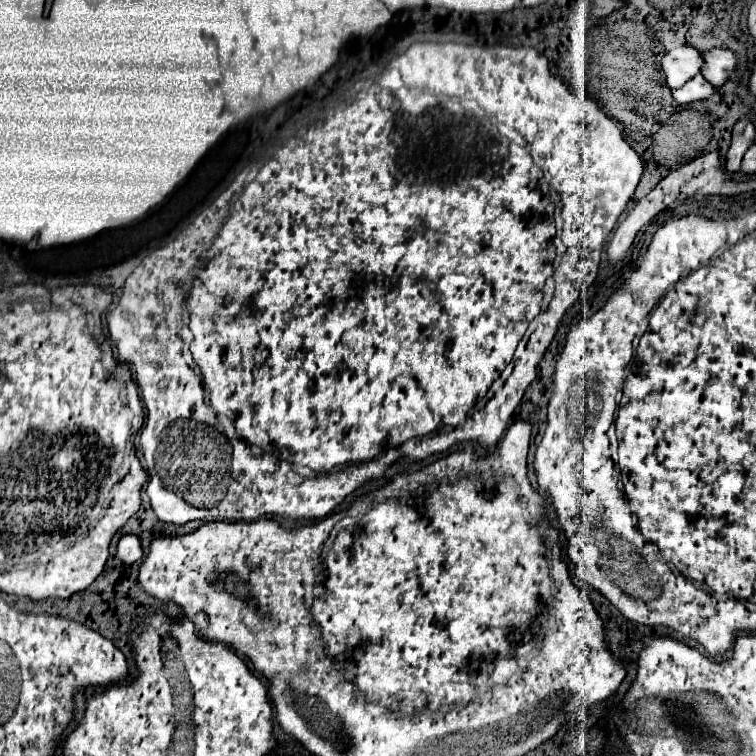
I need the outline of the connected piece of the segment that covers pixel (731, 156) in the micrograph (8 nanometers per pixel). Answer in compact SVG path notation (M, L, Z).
M741 118L735 128L733 128L733 136L731 136L731 146L725 154L725 172L737 172L743 154L747 152L747 148L753 144L755 138L755 124L751 122L751 118Z

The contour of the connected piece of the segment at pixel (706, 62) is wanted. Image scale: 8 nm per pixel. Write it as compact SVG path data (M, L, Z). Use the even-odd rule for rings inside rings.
M705 50L701 58L701 74L707 76L713 86L721 86L735 70L735 54L731 50Z

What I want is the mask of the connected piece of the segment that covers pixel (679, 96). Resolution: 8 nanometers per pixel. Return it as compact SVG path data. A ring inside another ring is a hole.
M697 74L695 78L687 80L679 90L671 90L675 102L679 104L689 104L689 102L697 102L697 100L705 100L713 94L713 86L701 76Z

